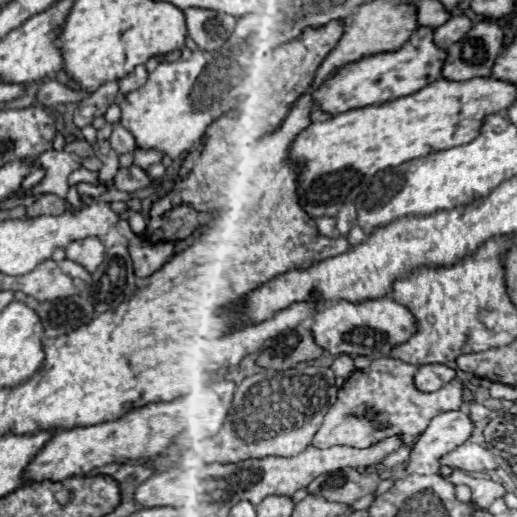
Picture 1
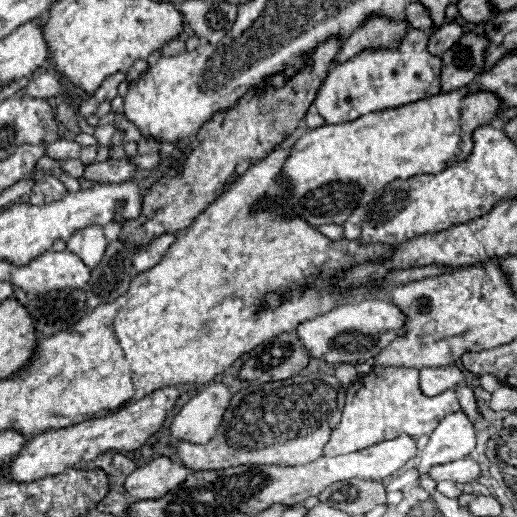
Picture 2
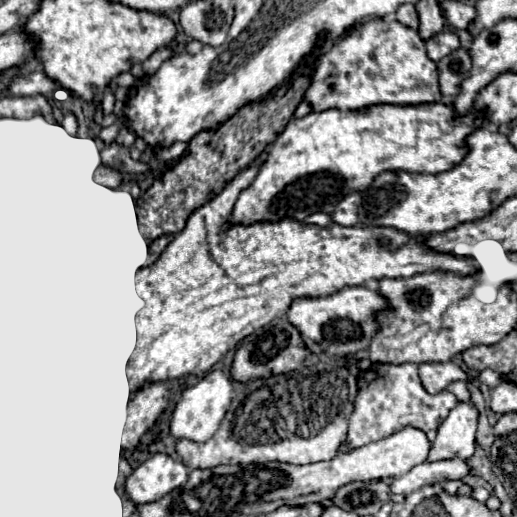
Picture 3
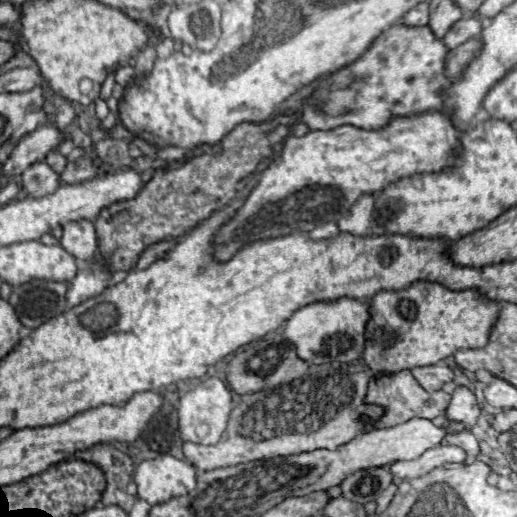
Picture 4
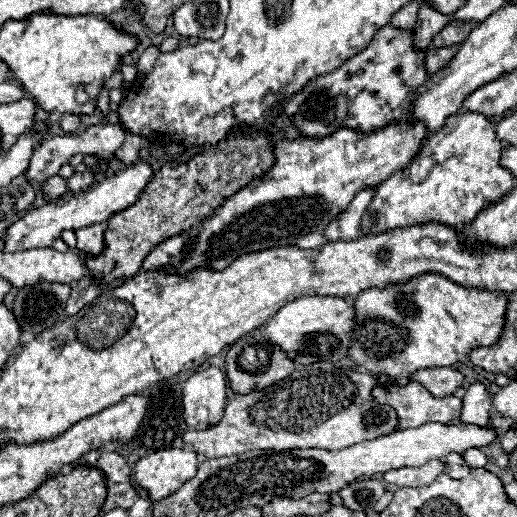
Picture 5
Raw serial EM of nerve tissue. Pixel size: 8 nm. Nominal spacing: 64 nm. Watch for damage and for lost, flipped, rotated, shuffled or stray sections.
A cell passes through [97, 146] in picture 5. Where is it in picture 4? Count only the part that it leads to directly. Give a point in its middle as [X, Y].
[34, 148]

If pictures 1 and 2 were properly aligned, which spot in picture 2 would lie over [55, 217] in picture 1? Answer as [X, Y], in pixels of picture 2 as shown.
[56, 209]

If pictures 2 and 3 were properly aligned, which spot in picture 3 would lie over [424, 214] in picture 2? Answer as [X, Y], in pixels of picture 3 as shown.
[429, 211]

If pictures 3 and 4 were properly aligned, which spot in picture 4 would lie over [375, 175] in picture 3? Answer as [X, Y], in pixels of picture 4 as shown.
[386, 185]

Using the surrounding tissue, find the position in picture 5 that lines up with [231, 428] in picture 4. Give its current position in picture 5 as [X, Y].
[229, 420]

